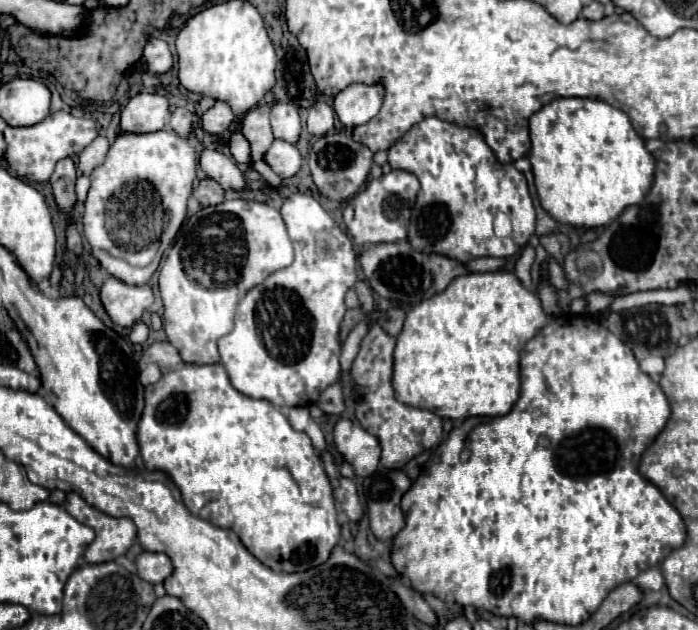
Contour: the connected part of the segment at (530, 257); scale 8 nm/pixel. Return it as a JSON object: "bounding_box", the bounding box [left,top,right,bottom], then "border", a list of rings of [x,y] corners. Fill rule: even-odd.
{"bounding_box":[515,247,535,285],"border":[[[527,247],[525,251],[521,251],[521,255],[517,257],[517,261],[515,261],[515,273],[517,273],[517,277],[525,283],[525,285],[529,285],[531,283],[531,277],[529,277],[529,269],[531,269],[531,265],[533,265],[533,261],[535,261],[535,251],[531,251],[531,247]]]}

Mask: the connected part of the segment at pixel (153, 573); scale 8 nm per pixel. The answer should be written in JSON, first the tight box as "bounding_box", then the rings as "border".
{"bounding_box":[137,551,173,583],"border":[[[143,551],[137,561],[137,575],[149,583],[163,583],[171,573],[173,573],[173,565],[171,559],[165,553],[151,553],[151,551]]]}

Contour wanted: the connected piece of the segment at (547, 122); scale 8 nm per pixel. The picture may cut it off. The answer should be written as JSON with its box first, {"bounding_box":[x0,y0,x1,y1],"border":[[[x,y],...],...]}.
{"bounding_box":[529,97,655,229],"border":[[[559,97],[529,117],[529,137],[529,161],[535,175],[538,199],[543,209],[559,223],[587,229],[603,227],[615,221],[625,207],[637,205],[651,187],[655,167],[651,153],[633,129],[627,113],[605,101]]]}

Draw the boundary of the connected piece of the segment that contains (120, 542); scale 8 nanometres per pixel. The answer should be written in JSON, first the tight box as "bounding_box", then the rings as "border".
{"bounding_box":[65,493,135,563],"border":[[[69,493],[65,499],[65,509],[79,521],[95,529],[95,541],[85,551],[87,563],[113,561],[129,551],[135,541],[135,523],[129,517],[115,519],[99,509],[87,505],[77,493]]]}

